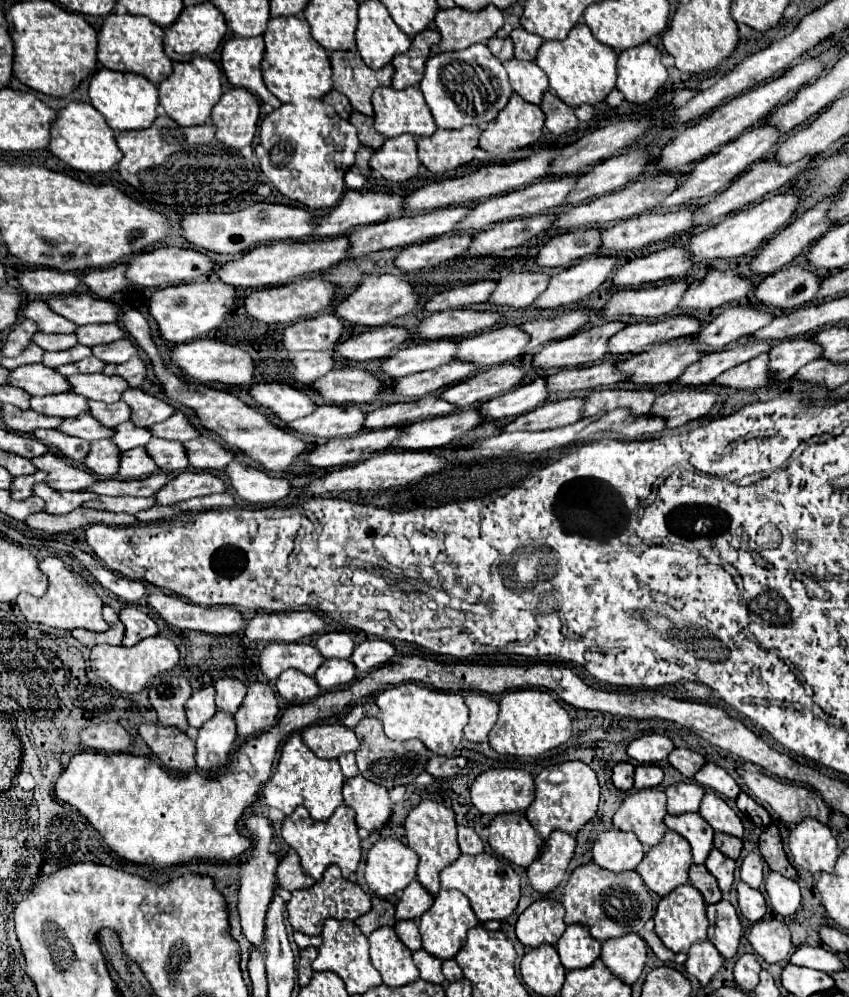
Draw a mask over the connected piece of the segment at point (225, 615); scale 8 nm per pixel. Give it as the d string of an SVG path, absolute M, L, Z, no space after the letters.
M153 590L147 602L159 612L159 616L181 630L199 630L209 634L235 634L243 628L245 618L239 610L229 606L219 608L203 608L191 602L185 602L177 596L163 594L161 590Z

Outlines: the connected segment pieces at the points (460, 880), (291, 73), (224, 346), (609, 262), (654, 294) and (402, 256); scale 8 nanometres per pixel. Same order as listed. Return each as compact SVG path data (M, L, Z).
M485 852L477 854L477 856L461 854L455 862L451 862L451 866L447 866L441 872L441 888L443 890L455 888L455 890L463 892L469 898L471 908L477 914L479 922L505 920L517 908L517 902L519 902L519 896L521 896L519 876L511 868L511 864L503 858L495 858L495 856L485 854Z
M277 16L271 18L263 34L265 54L261 62L263 80L267 90L281 102L297 102L301 98L321 98L331 88L331 64L327 52L313 40L307 20L301 16Z
M211 338L191 340L191 342L185 342L185 344L173 346L171 362L181 366L191 378L201 380L203 384L221 382L221 384L227 384L227 386L241 386L241 384L249 386L253 382L255 366L257 366L257 362L241 346L221 342L221 340L211 340Z
M591 256L551 274L547 290L533 302L537 308L565 308L597 290L623 258Z
M663 282L651 284L639 290L617 290L611 300L603 306L603 314L607 320L615 320L617 316L639 316L639 318L659 318L669 316L679 310L679 300L683 292L687 292L689 282Z
M449 234L421 244L411 244L399 252L395 266L403 272L433 268L445 260L451 260L463 254L473 240L473 234Z

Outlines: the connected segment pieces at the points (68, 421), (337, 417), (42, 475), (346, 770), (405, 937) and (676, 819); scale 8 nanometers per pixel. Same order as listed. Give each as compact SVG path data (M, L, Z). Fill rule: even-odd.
M91 414L65 418L65 422L59 426L59 430L69 434L69 436L79 436L79 438L89 440L89 442L95 442L95 440L101 440L101 438L111 438L115 434L113 428L97 424L97 420Z
M325 404L325 406L319 406L313 414L299 418L287 426L303 434L313 434L325 440L347 438L365 430L363 416L367 414L359 406L353 406L353 404L345 404L345 406Z
M37 470L31 476L17 476L13 480L13 486L11 486L11 496L15 500L31 498L33 496L33 486L39 484L39 482L45 482L45 478L47 478L47 472L43 472L43 470Z
M295 732L289 736L289 740L281 748L281 758L277 764L277 770L273 778L263 786L263 796L265 802L271 808L279 808L283 814L291 814L295 806L305 806L311 814L313 820L327 820L339 804L343 804L341 796L341 786L345 782L345 776L351 778L357 774L357 764L355 764L355 754L343 754L337 760L323 760L315 756L301 740L301 734Z
M399 920L395 924L395 932L399 936L399 940L411 950L419 950L421 948L421 934L419 934L419 928L417 928L417 922L415 920Z
M681 814L681 816L665 816L665 826L691 844L691 854L695 864L703 864L713 850L713 834L711 826L699 814Z

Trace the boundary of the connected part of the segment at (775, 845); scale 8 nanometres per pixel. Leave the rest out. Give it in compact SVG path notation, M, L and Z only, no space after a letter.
M769 826L763 830L761 838L759 838L759 850L765 858L765 862L769 864L769 868L773 872L779 872L781 876L785 878L793 878L797 880L797 870L791 866L791 862L787 860L787 854L783 850L783 842L781 842L781 836L779 836L779 830L777 826Z

